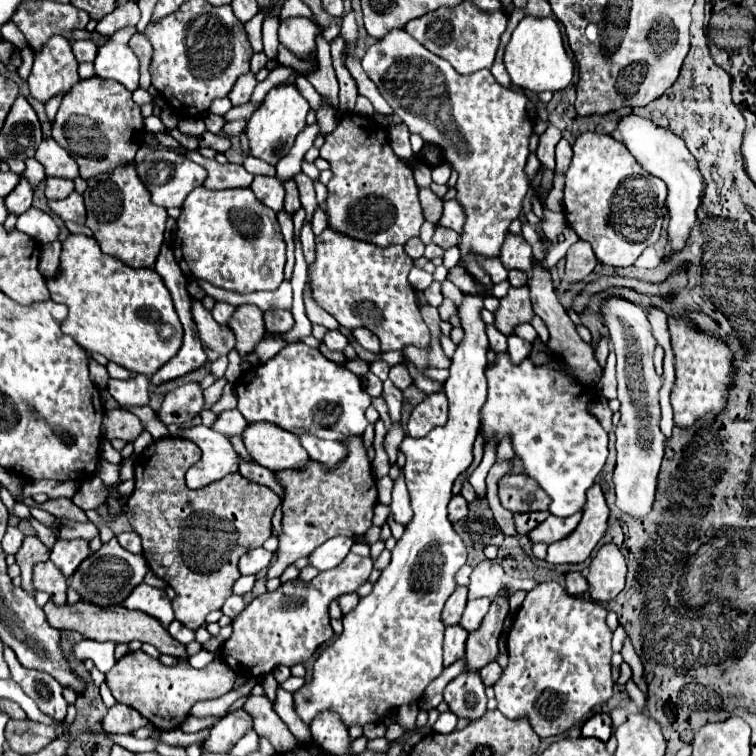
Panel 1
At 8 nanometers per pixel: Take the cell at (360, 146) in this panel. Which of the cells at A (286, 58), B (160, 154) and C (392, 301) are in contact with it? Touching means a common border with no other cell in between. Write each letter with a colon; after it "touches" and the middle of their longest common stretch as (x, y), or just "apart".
A: apart
B: apart
C: touches (363, 240)

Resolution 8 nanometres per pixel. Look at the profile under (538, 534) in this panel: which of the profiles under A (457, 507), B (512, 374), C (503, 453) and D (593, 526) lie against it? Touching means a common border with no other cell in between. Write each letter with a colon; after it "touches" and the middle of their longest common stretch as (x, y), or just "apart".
A: apart
B: touches (565, 517)
C: apart
D: touches (569, 533)

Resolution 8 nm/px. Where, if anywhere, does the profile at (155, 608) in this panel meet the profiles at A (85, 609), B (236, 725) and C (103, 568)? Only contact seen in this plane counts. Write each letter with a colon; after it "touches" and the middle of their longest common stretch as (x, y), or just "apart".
A: touches (145, 614)
B: apart
C: touches (131, 591)

